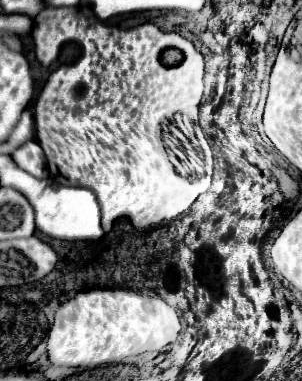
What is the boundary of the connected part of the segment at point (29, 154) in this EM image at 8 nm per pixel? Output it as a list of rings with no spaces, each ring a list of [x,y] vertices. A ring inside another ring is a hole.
[[[30,141],[30,143],[24,143],[22,147],[18,147],[18,151],[12,157],[16,157],[14,161],[24,171],[32,173],[34,177],[46,178],[49,176],[44,151],[36,141]]]

